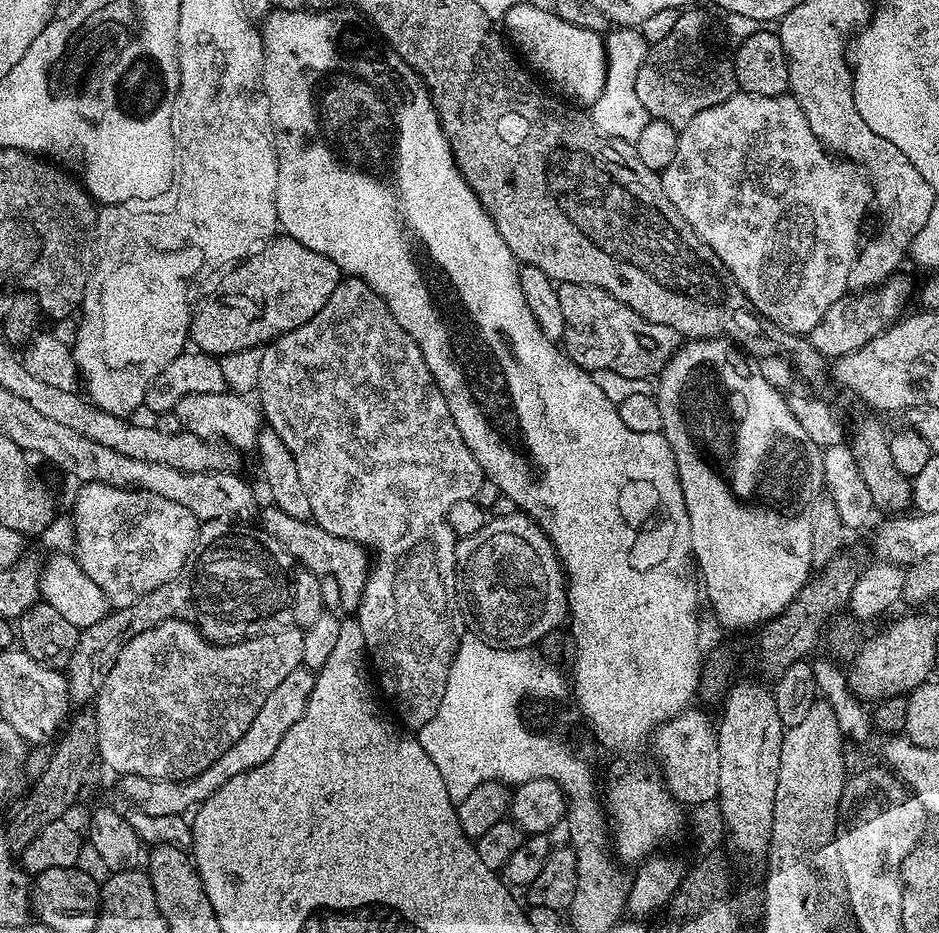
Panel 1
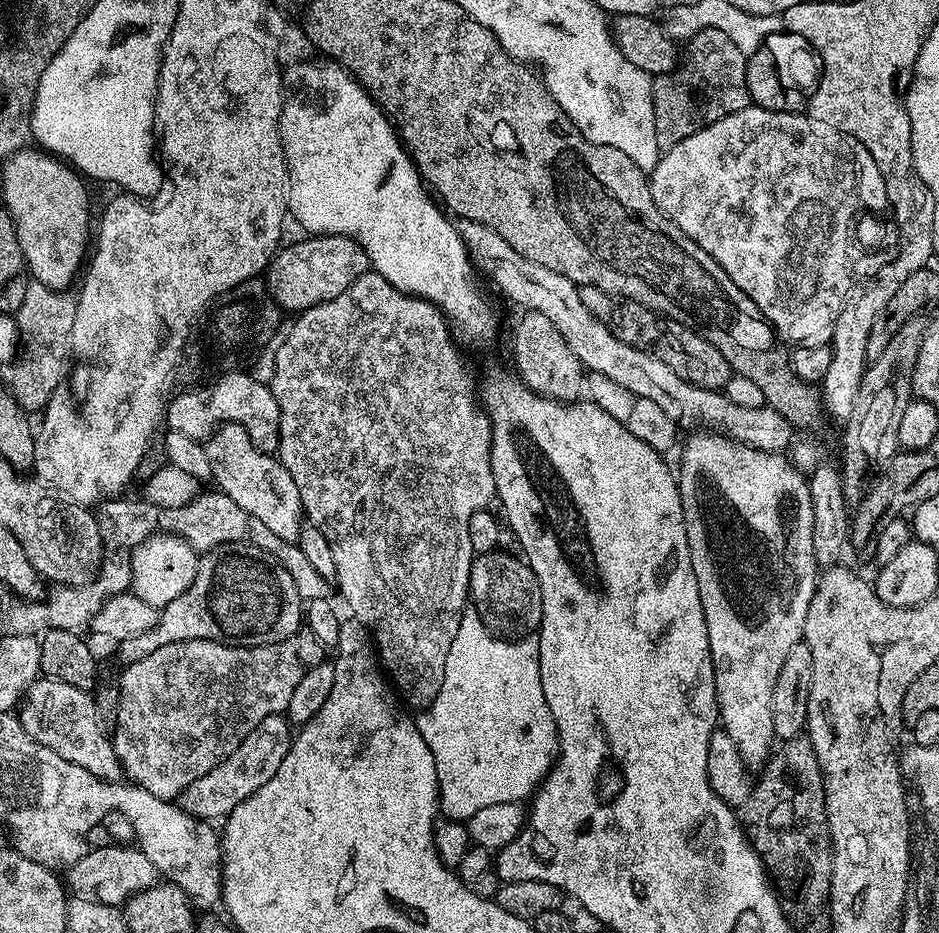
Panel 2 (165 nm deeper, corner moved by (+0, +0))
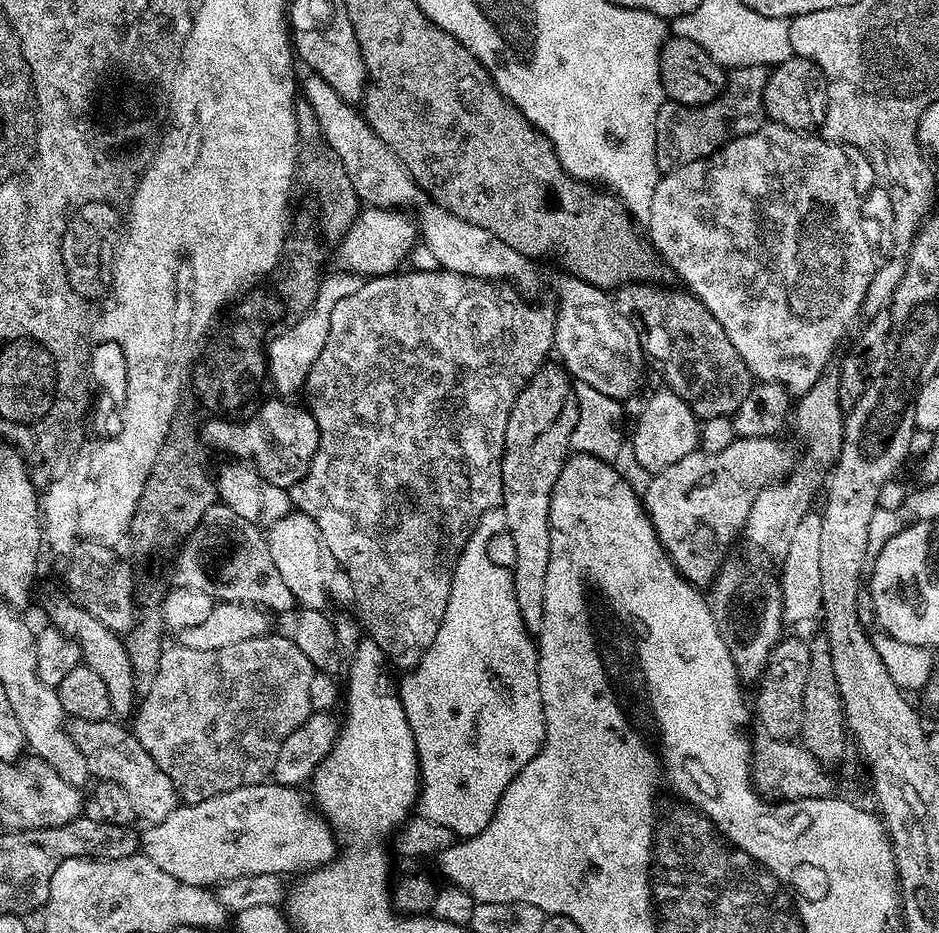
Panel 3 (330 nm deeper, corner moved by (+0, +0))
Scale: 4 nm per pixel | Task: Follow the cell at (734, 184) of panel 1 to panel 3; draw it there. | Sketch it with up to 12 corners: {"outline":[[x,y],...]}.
{"outline":[[765,122],[661,175],[646,236],[803,396],[878,259],[849,153]]}

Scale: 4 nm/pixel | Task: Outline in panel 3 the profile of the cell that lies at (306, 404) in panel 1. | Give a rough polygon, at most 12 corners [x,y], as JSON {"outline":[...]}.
{"outline":[[365,279],[293,505],[411,670],[501,507],[553,309]]}

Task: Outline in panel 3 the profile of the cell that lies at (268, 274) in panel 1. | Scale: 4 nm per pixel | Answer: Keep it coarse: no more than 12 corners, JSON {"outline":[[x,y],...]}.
{"outline":[[365,207],[335,267],[391,276],[418,244],[407,211]]}

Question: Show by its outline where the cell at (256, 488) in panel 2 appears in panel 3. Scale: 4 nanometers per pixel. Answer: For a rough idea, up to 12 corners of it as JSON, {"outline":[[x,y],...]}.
{"outline":[[293,510],[266,541],[301,609],[353,603],[318,526]]}

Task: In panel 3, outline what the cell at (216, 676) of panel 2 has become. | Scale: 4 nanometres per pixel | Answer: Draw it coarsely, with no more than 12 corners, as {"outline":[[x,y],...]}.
{"outline":[[288,634],[163,649],[134,735],[185,805],[314,710]]}

